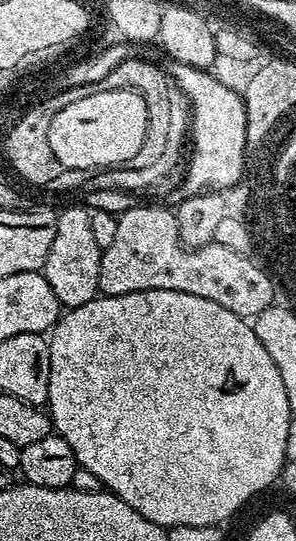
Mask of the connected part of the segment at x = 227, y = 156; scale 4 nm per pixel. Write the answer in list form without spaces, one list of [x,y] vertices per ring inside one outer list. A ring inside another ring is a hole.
[[[177,61],[170,65],[171,81],[189,103],[189,130],[193,138],[195,134],[195,155],[191,163],[186,163],[183,182],[175,189],[174,197],[182,200],[208,192],[223,192],[226,186],[238,187],[243,182],[243,165],[249,151],[244,95],[226,87],[210,69],[202,70],[193,64]]]

